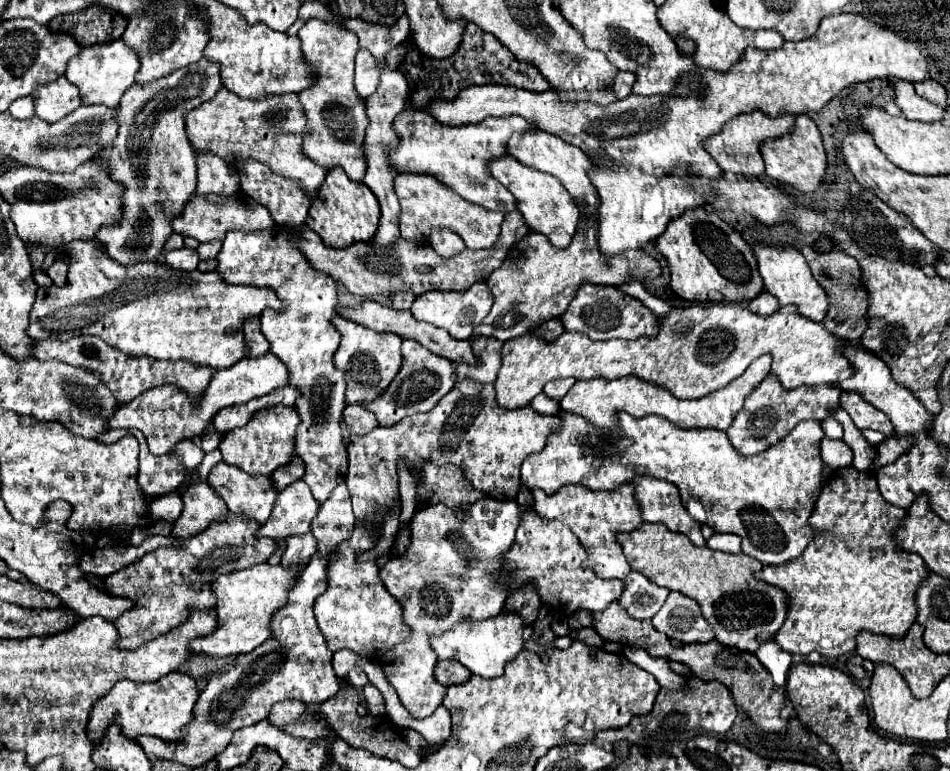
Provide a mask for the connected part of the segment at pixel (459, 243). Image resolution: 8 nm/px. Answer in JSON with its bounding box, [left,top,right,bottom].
[429,229,465,257]

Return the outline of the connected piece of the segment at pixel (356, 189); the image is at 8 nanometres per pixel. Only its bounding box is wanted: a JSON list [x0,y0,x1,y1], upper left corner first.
[305,167,381,249]

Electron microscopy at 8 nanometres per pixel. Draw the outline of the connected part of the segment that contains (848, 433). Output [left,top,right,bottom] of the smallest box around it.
[833,407,877,471]

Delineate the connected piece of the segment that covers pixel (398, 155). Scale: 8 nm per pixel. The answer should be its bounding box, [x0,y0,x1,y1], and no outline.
[391,109,537,213]

